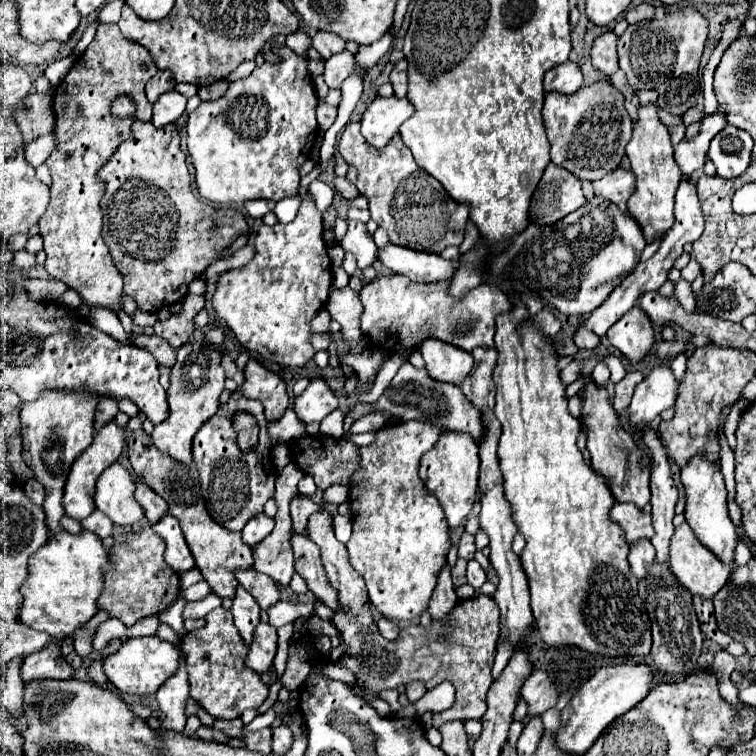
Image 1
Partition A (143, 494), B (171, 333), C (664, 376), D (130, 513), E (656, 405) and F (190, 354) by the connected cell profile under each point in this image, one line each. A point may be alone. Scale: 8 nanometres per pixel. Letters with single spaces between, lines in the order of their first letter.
A
B
C E
D
F

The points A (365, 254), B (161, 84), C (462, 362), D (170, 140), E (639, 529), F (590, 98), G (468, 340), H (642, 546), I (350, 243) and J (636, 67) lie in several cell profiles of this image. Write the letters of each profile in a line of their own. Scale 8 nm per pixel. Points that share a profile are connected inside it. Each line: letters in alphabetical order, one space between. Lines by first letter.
A I
B
C
D
E
F
G
H
J

